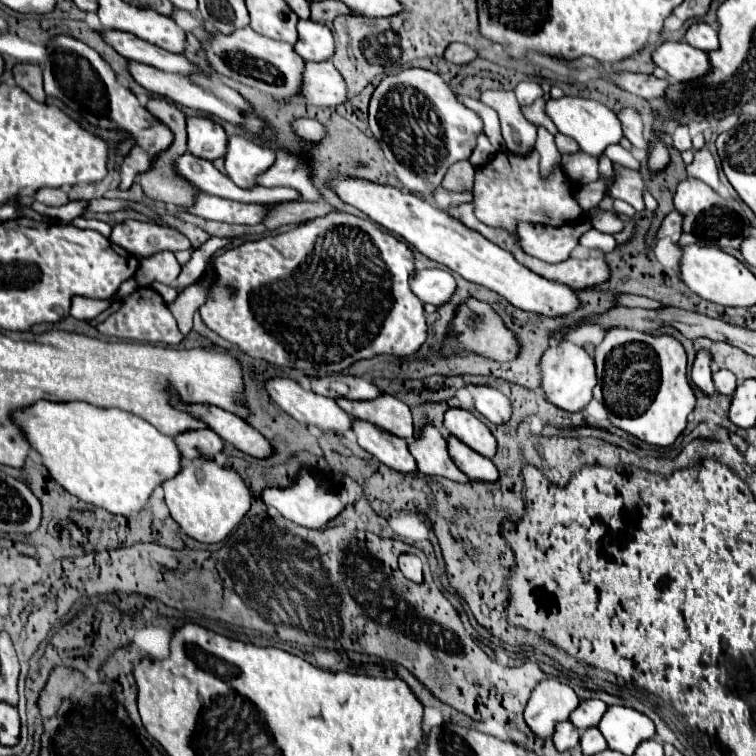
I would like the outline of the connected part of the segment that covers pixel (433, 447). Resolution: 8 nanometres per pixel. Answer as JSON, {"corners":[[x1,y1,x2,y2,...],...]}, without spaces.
{"corners":[[424,424,420,434,408,440,408,450,414,456,418,470,432,476,444,476,452,478,456,482,466,482,468,476,458,470,458,466,452,462,446,450,444,436,438,428,432,424]]}

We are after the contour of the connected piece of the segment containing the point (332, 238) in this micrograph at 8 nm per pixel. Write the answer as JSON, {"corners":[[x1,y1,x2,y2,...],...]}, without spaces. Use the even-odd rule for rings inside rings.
{"corners":[[334,210,326,216,306,220,290,232,244,242,216,256,214,268,220,288,200,306,200,314,210,330,236,344,248,356,308,374,336,374,352,362,376,354,414,358,426,340,426,320,420,298,408,286,408,278,414,272,412,260,410,246,376,222],[226,286,234,286,236,296,230,298]]}

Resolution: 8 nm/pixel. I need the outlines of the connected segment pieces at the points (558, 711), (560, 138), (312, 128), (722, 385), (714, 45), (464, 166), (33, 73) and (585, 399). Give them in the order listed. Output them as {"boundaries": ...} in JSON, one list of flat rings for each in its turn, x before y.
{"boundaries":[[[552,678,542,680,528,700,524,720,538,738,550,738,554,724,568,720,578,704,580,700,570,686]],[[556,134,556,146,558,146,560,154,574,154,574,152,578,152,576,140,572,140,572,138,564,136,564,134]],[[300,118,292,123,294,133,308,144,315,144,326,135,325,128,316,120]],[[716,370,714,372,716,390,722,394,734,394,736,390,736,376,730,370]],[[696,22,688,28,686,32,686,42,698,50,704,52,712,52,718,50,718,34,712,26,708,26,706,22]],[[460,160,448,168,442,186,448,190,466,192,472,188,472,174,474,174,474,166,468,160]],[[16,64,14,66,16,84,26,90,36,102,46,102,46,94,42,88,42,70,36,64]],[[562,340,556,346,550,346,542,356,542,390,548,400,564,410,576,412,582,410,592,400,592,388,596,386,596,364,594,356,588,354,582,346]]]}

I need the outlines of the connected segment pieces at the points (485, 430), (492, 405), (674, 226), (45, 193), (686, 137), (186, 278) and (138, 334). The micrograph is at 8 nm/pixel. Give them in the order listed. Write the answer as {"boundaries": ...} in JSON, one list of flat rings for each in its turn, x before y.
{"boundaries":[[[448,408,444,414,444,428,450,434,456,434,464,444,472,446,472,450,492,458,496,454,496,438,490,428,476,418,470,410,464,408]],[[466,384,466,388,474,396,474,408,492,424,502,424,510,418,510,402,502,392,486,384]],[[674,210,674,212,670,212,670,214,662,220,662,224,660,224,658,232,656,232,656,238,668,238,668,240,672,240,672,242,678,242,678,240,680,240,680,234,682,234,682,218,680,218,680,214]],[[44,188,36,192,36,200,48,206,64,206,68,204,68,194,62,188]],[[678,126,672,134,672,140,674,140,674,146,684,152,684,150,690,150,692,148,692,142,690,142,690,134,688,134,688,126]],[[208,238,204,244,200,244,196,250,192,250,192,258,182,266,182,272,176,280,176,288,184,288,184,286,190,286,194,284,198,278,202,278,206,274,206,266,208,266,208,260,210,256,224,248,228,244,228,240,222,240,222,238]],[[138,288,132,296,128,296,118,312,108,316,104,322,98,324,98,332,106,336,116,336,135,342,156,342,156,344,179,344,182,334,178,330,177,322,172,316,162,297,152,288]]]}

